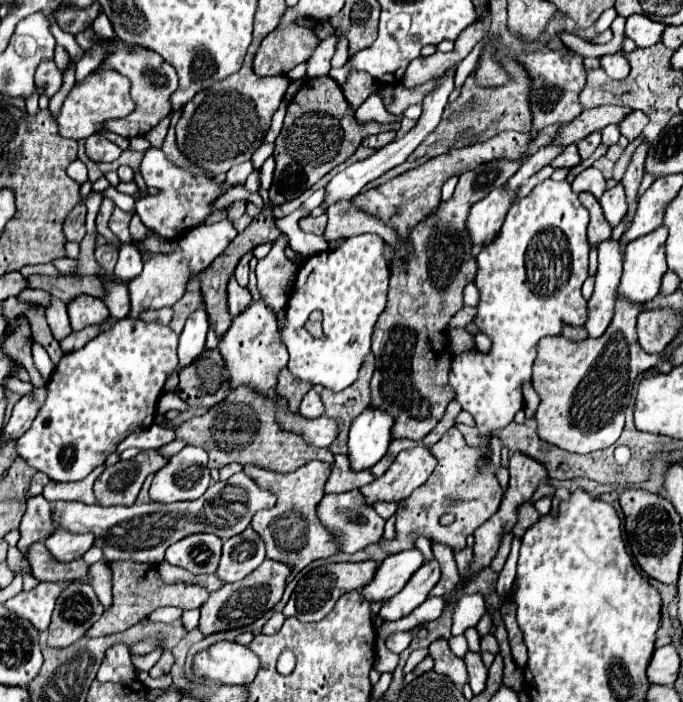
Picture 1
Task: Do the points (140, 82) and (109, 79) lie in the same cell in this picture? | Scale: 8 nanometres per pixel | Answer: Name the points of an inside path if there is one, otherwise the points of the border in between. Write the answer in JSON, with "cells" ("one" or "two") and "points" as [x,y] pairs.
{"cells":"two","points":[[100,69],[116,70],[131,81],[130,95],[135,101],[135,109],[129,116],[113,120]]}

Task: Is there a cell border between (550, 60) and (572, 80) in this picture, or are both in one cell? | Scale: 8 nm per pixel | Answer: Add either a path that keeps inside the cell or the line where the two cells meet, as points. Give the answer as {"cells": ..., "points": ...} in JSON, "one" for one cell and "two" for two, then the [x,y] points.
{"cells":"one","points":[[552,68]]}

